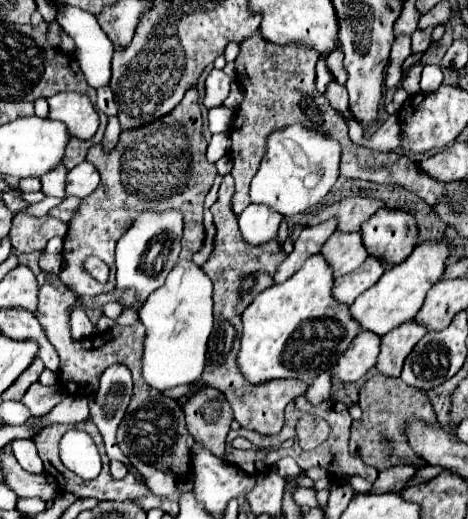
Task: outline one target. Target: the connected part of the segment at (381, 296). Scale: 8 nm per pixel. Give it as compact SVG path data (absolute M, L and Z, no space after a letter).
M445 236L441 240L431 240L429 244L415 246L415 252L407 256L401 264L393 264L385 274L377 280L375 286L365 290L353 304L351 314L361 324L363 330L371 330L379 336L385 336L389 330L397 328L403 322L409 322L421 310L421 304L433 284L437 284L445 274L445 262L451 252L451 238Z

